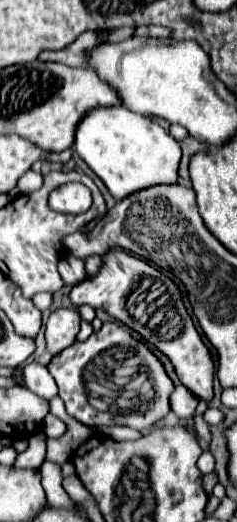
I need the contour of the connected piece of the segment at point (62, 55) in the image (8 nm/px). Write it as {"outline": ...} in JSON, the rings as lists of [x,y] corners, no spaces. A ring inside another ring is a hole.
{"outline":[[[86,31],[82,33],[74,43],[70,43],[64,49],[58,51],[44,51],[40,53],[40,61],[58,61],[70,67],[82,67],[86,61],[86,51],[92,49],[98,43],[98,33],[96,31]]]}

